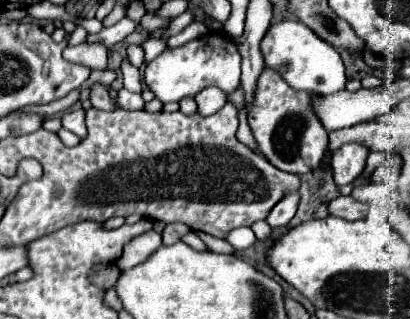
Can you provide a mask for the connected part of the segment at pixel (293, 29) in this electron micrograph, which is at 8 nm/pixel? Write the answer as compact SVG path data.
M282 20L280 24L270 26L262 40L264 62L270 68L280 70L284 80L296 88L318 94L332 94L346 88L346 68L336 48L332 48L326 40L320 40L308 26L294 20Z

